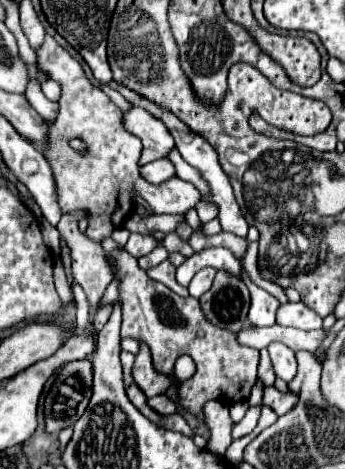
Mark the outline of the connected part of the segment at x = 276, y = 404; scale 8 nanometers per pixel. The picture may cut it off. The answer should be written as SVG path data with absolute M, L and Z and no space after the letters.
M275 387L263 389L263 405L271 407L277 415L285 415L287 411L291 411L297 405L297 401L299 401L297 395L285 395L285 393L277 391Z

